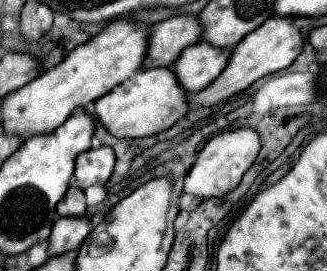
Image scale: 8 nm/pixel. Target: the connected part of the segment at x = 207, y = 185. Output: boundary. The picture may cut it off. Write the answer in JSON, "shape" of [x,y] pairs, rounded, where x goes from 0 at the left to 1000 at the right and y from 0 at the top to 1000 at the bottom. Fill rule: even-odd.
{"shape":[[[722,476],[722,483],[691,483],[648,506],[606,565],[606,587],[587,609],[587,624],[569,638],[563,712],[581,712],[612,734],[685,727],[691,712],[722,697],[752,624],[777,601],[789,557],[795,557],[795,506],[771,476]]]}

